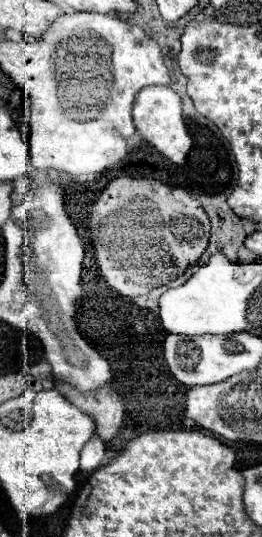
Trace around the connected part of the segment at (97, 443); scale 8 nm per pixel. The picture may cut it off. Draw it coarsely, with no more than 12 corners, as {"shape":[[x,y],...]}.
{"shape":[[90,438],[80,452],[80,470],[96,470],[106,454],[100,438]]}

